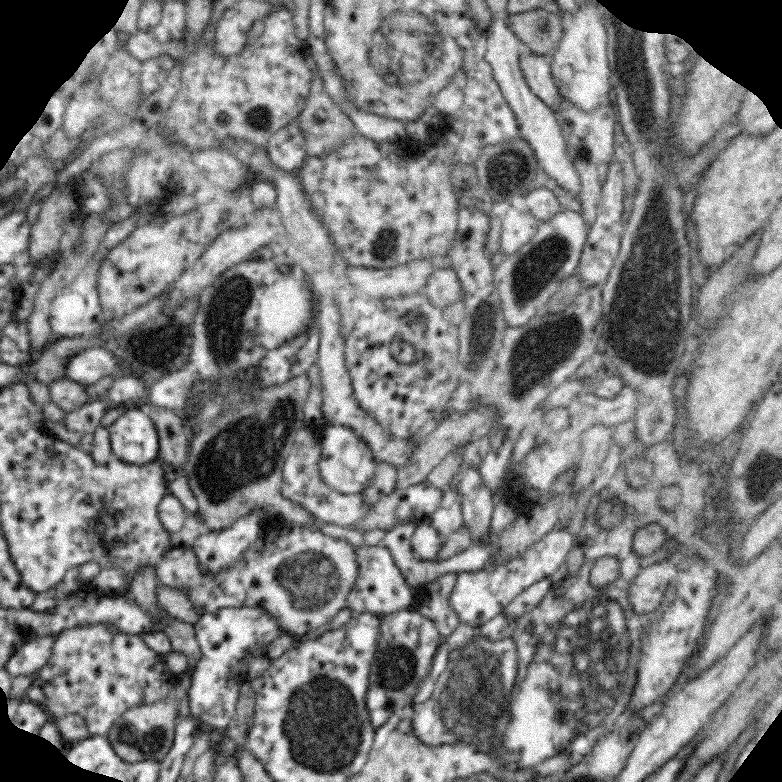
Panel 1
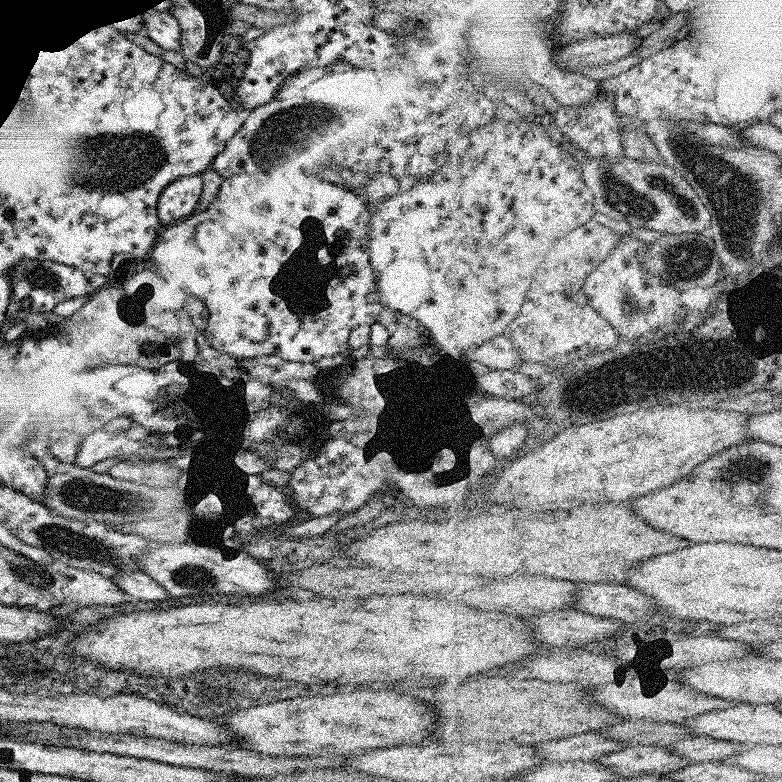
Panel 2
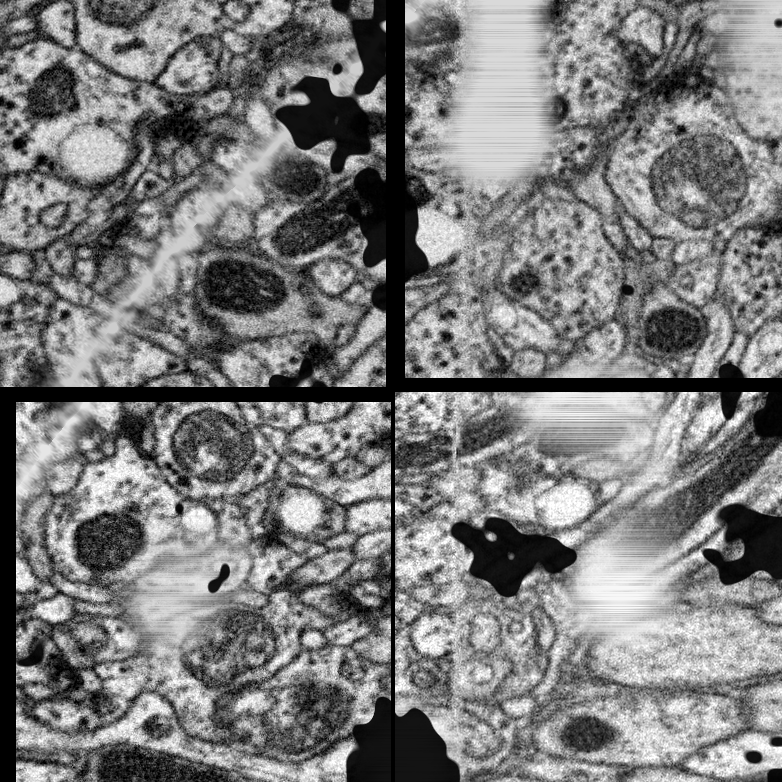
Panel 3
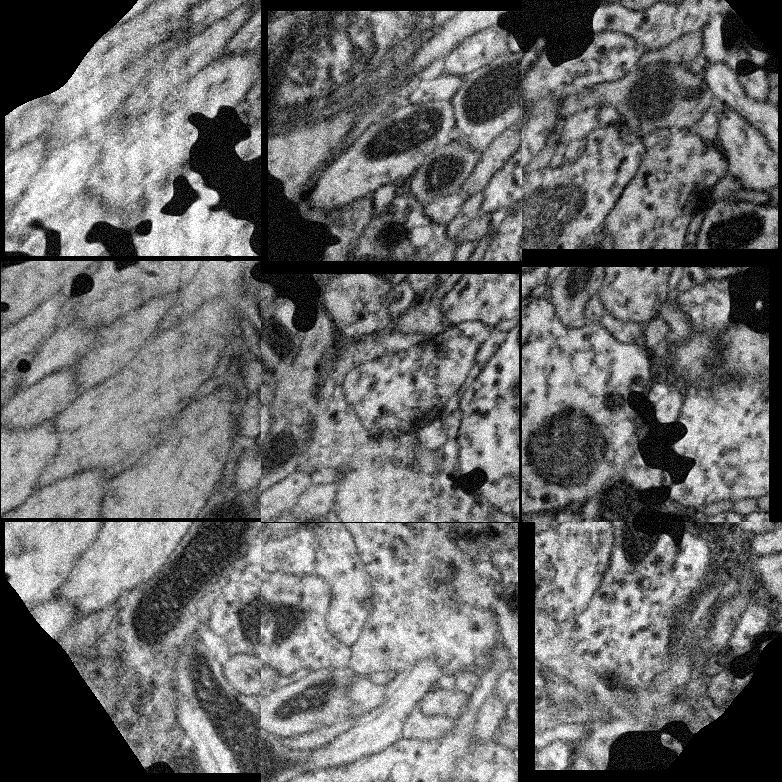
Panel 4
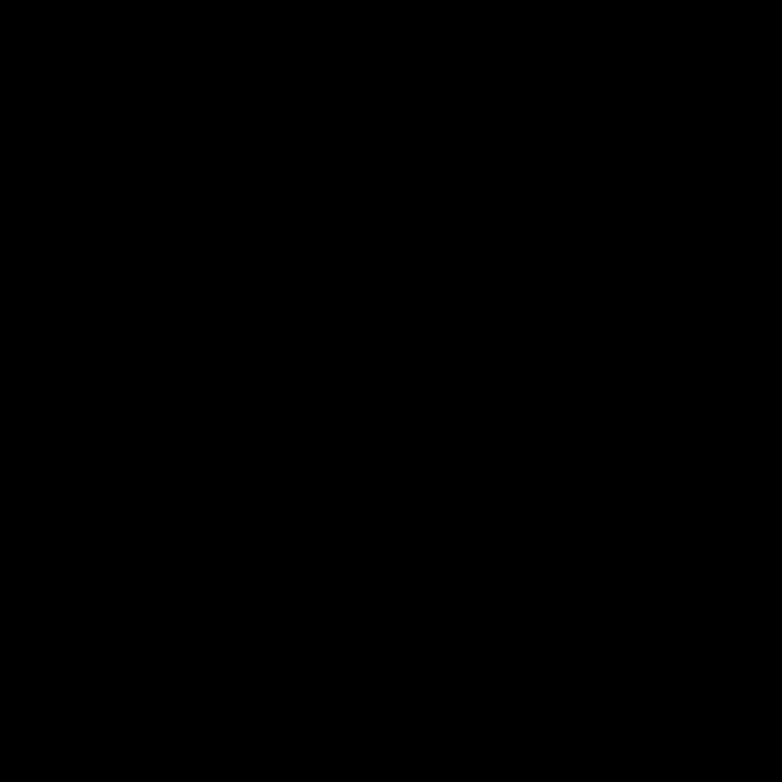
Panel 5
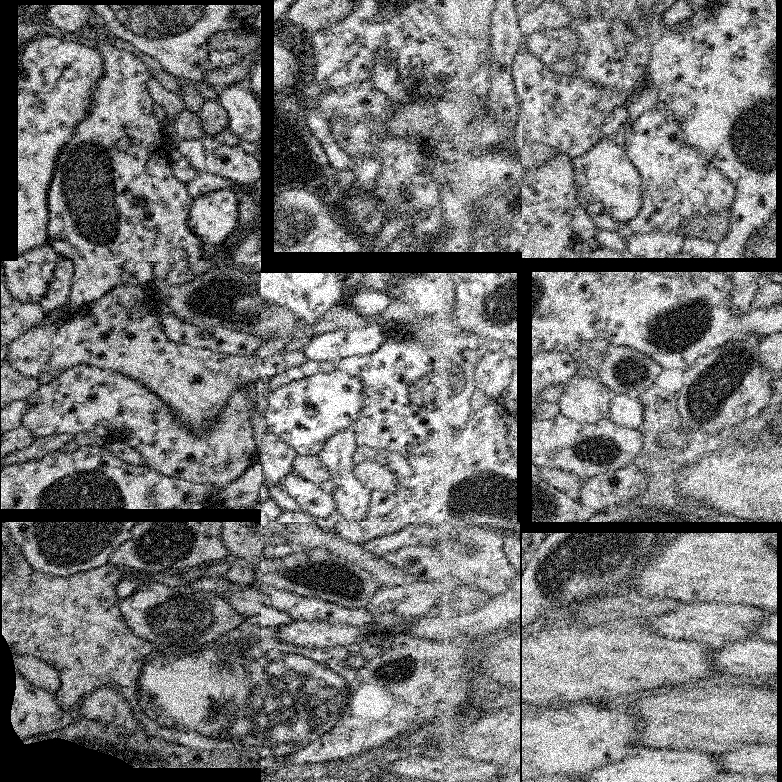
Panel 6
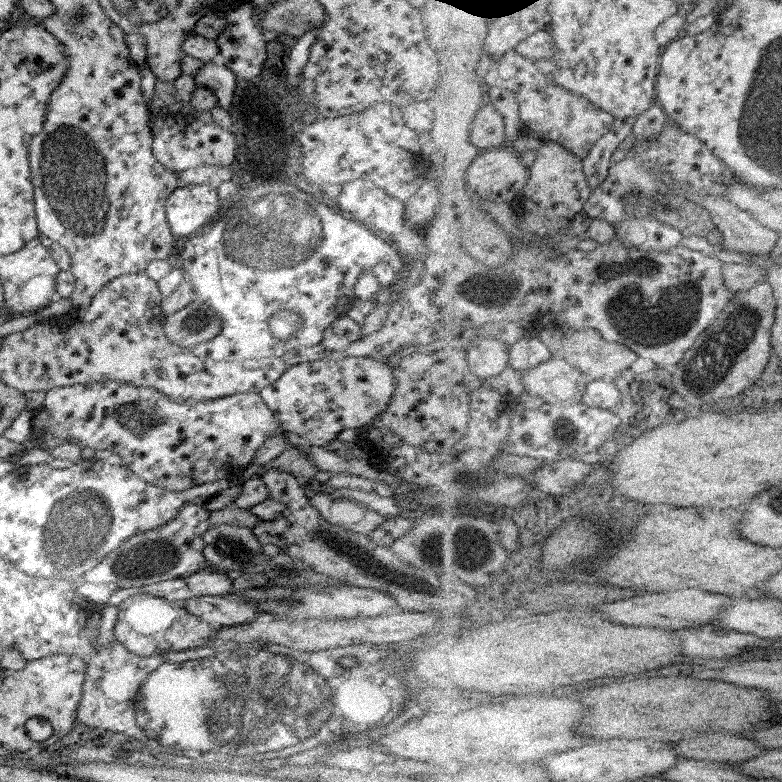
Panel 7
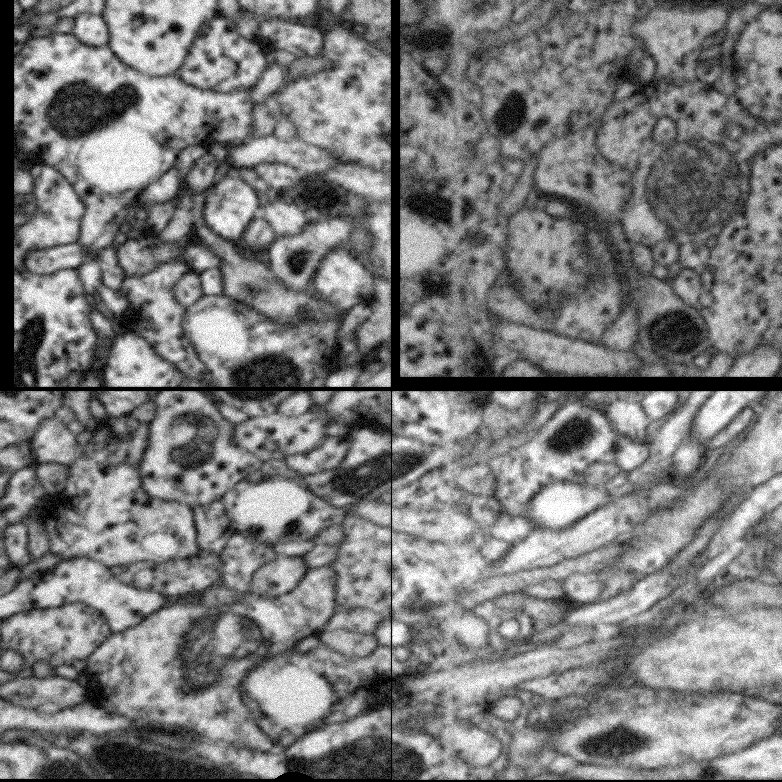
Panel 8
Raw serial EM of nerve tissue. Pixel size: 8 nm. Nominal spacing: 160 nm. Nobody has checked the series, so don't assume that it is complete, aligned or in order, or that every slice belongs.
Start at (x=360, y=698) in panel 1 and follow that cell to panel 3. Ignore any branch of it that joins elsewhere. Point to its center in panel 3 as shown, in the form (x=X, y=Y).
(x=121, y=518)

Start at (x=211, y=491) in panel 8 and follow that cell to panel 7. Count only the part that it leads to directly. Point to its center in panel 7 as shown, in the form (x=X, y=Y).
(x=119, y=337)

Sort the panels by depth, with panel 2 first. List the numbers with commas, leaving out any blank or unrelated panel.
2, 4, 7, 6, 1, 3, 8

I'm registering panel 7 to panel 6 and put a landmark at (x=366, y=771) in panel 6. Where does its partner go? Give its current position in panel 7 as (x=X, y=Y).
(x=368, y=771)

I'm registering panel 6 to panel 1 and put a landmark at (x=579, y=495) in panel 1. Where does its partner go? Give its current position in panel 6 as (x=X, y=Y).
(x=416, y=604)

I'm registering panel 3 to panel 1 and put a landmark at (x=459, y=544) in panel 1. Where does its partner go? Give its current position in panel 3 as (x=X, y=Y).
(x=328, y=541)

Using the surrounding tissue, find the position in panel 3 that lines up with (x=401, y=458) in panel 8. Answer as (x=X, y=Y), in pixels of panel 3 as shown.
(x=409, y=455)

